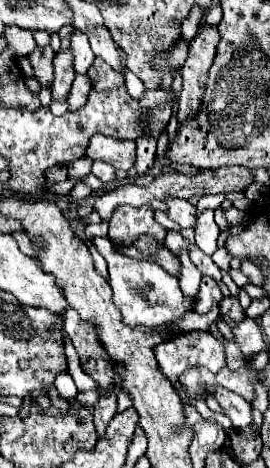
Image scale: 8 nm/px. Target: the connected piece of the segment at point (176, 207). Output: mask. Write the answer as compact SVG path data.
M171 199L165 201L169 205L169 217L177 221L181 227L195 227L197 225L197 211L187 199Z

